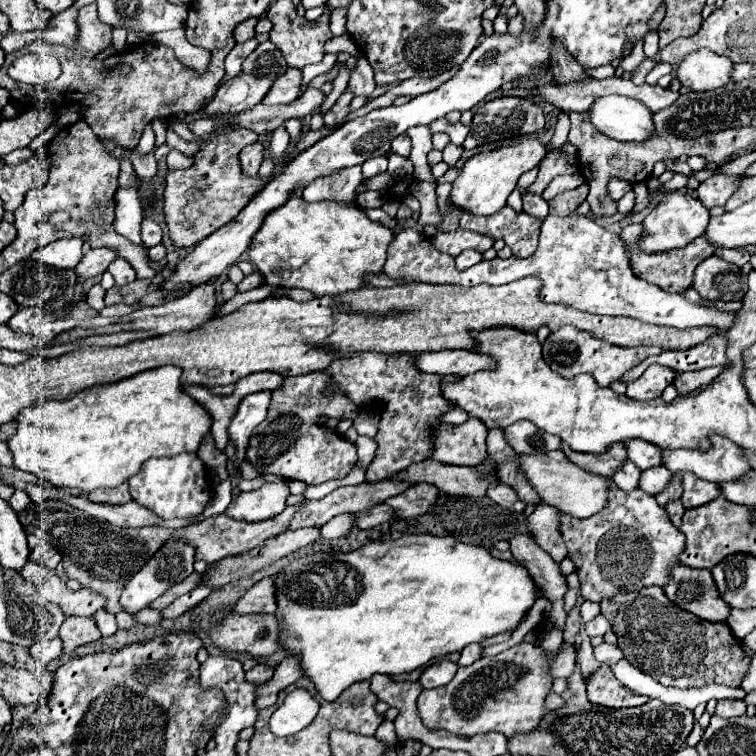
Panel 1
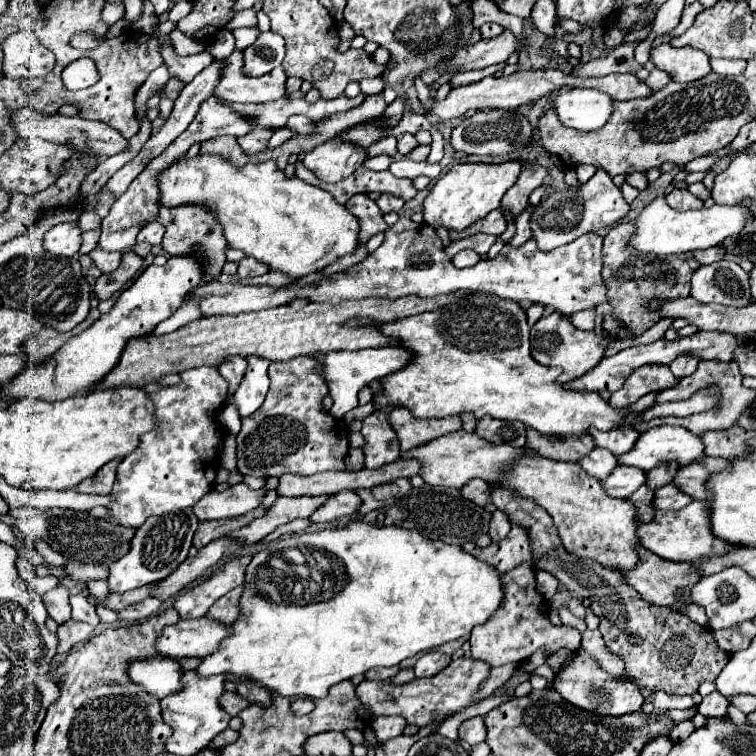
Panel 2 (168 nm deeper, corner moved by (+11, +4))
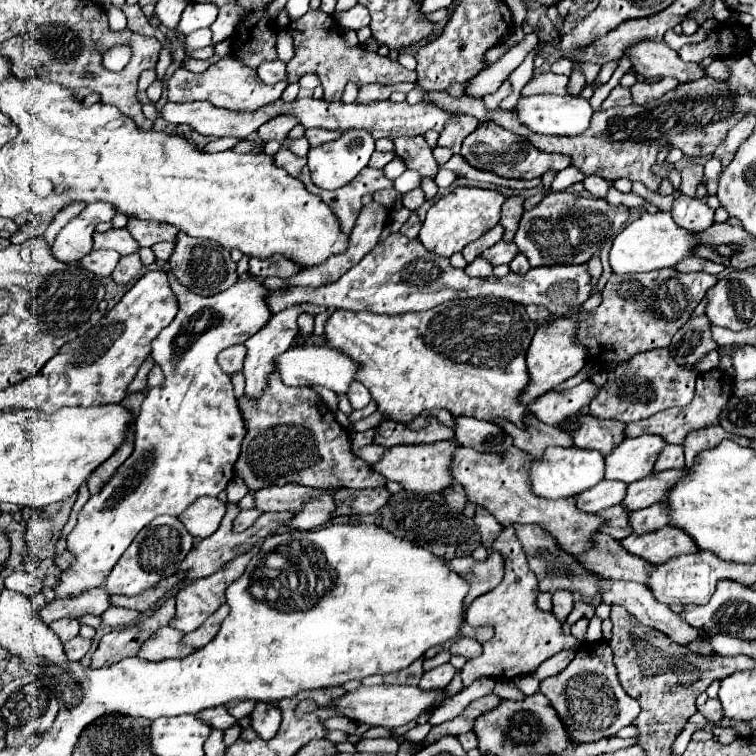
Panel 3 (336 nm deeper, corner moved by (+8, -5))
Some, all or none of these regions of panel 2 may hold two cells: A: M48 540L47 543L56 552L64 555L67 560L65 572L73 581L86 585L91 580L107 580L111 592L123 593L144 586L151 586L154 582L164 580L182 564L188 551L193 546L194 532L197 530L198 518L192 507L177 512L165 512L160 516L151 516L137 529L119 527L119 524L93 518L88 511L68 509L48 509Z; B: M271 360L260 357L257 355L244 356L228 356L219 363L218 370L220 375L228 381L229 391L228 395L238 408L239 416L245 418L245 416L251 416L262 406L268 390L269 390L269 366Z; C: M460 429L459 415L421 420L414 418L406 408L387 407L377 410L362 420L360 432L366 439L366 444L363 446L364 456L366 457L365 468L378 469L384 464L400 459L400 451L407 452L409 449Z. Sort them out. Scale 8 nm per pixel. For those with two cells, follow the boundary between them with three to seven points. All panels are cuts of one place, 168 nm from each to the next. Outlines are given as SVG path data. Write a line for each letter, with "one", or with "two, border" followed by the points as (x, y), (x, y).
A: two, border (136, 529), (129, 541), (127, 550), (108, 567), (107, 579)
B: two, border (246, 357), (247, 363), (243, 376), (231, 399)
C: two, border (393, 407), (388, 413), (388, 423), (398, 440), (401, 450)

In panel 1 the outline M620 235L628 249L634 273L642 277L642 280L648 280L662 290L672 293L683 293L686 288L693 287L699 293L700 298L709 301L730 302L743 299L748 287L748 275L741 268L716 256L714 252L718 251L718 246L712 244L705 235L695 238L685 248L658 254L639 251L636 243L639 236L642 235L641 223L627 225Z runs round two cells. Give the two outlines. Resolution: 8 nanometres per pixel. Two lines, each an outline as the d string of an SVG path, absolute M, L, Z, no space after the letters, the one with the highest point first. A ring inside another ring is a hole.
M630 224L623 228L620 233L621 238L625 241L626 249L634 273L642 277L642 280L648 280L651 284L672 293L683 293L686 288L691 287L693 273L698 264L708 256L718 251L718 246L712 244L705 235L699 236L687 244L685 248L671 252L660 252L658 254L649 254L639 251L637 246L638 238L642 235L642 224Z
M714 253L695 268L691 287L704 300L730 302L743 299L747 282L748 275L741 268Z

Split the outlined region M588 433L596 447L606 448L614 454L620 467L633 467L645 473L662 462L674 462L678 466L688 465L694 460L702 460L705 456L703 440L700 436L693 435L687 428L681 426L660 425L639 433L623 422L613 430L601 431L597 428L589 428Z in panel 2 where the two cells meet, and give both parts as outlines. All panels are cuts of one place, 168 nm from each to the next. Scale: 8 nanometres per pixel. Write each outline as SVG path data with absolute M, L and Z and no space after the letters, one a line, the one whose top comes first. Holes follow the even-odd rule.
M625 422L613 428L613 430L601 431L597 428L589 428L588 433L596 447L606 448L614 456L628 452L635 444L637 437L640 436L639 432L626 425Z
M660 425L640 433L632 448L615 458L620 467L633 467L648 473L654 466L662 462L674 462L678 466L688 465L694 460L702 460L704 456L703 440L700 436L693 435L687 428L681 428L681 426Z

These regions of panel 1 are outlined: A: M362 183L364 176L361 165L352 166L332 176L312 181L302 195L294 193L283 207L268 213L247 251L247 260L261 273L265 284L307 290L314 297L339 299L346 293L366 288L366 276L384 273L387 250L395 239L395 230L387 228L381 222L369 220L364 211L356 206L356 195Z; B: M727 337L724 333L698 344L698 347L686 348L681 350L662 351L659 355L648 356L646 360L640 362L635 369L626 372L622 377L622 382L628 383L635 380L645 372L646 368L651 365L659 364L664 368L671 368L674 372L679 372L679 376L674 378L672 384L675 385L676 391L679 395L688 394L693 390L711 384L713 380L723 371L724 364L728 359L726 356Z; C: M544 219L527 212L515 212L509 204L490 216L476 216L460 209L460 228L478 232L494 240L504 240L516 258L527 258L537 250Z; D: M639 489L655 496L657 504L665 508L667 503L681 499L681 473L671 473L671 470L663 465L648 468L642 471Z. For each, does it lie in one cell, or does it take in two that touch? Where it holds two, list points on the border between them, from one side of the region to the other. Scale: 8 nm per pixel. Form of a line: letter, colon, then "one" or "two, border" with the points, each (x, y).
A: two, border (302, 195), (307, 202), (354, 203)
B: two, border (722, 367), (710, 366), (680, 373)
C: one
D: two, border (674, 473), (668, 484), (654, 495)

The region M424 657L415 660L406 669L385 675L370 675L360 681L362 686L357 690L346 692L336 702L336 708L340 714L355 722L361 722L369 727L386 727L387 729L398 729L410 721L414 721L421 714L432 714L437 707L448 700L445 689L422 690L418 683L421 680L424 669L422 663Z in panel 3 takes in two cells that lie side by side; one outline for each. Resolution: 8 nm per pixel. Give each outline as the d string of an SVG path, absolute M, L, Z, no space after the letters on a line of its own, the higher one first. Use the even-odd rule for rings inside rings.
M424 657L415 660L406 669L401 669L399 672L389 673L385 675L370 675L360 681L362 686L371 687L378 685L407 685L418 686L419 681L423 675L422 663Z
M378 685L359 686L357 690L346 692L336 702L336 708L340 714L355 722L361 722L369 727L386 727L387 729L398 729L410 721L414 721L421 714L432 714L437 707L448 700L445 689L422 690L419 686L407 685Z

